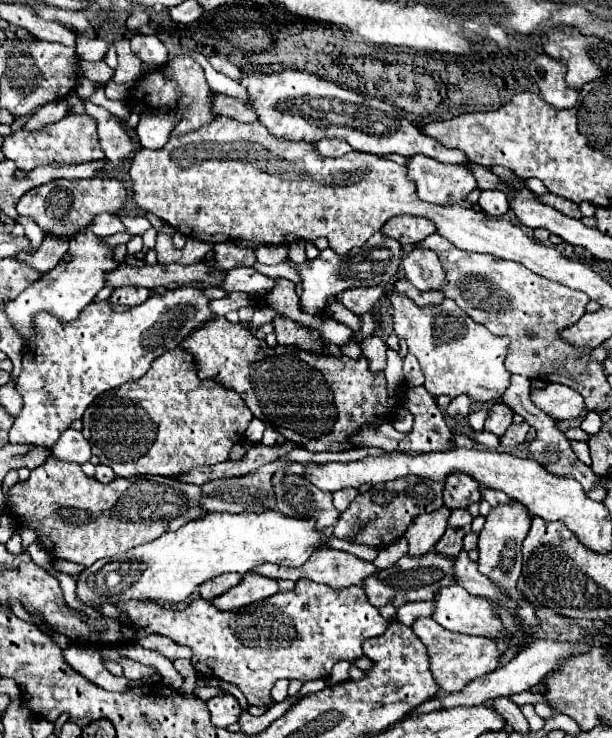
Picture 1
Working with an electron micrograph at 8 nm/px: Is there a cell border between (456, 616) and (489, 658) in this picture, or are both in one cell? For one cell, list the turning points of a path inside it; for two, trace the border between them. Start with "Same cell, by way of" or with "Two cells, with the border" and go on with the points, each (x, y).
Two cells, with the border (432, 617), (441, 626), (443, 626), (443, 628), (446, 628), (448, 631), (460, 632), (461, 634), (468, 634), (471, 636), (486, 636), (495, 639)

